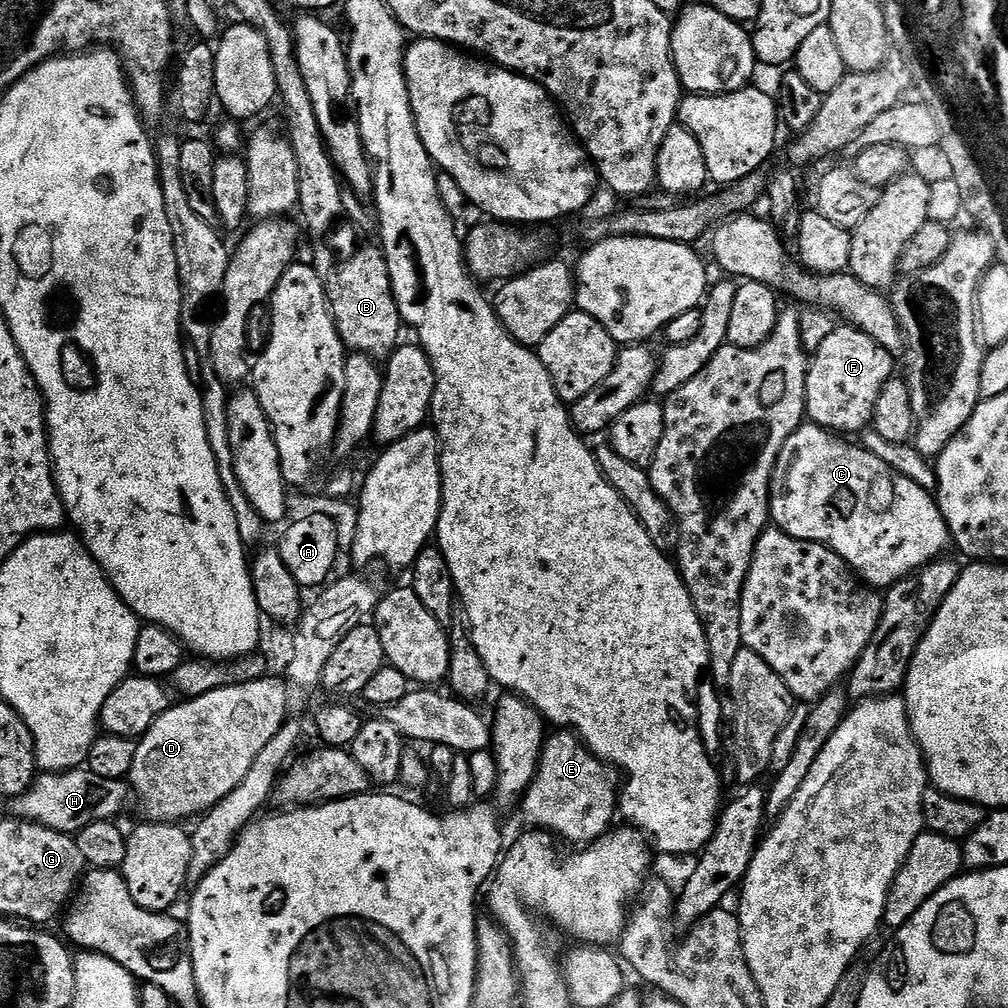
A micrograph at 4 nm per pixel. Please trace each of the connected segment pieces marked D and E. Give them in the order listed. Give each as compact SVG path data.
M265 678L210 690L193 700L173 703L152 723L147 734L139 737L134 766L127 777L135 799L136 796L140 799L145 821L185 822L191 816L199 817L226 798L246 778L258 754L290 716L290 688L283 679L280 680Z
M556 730L545 739L544 748L540 751L540 764L536 767L536 777L532 780L532 785L525 790L522 797L522 803L524 803L524 816L529 820L531 827L536 830L547 830L552 833L553 837L559 838L560 836L564 840L569 840L572 846L587 846L592 843L593 840L597 840L605 832L609 831L613 827L614 821L618 816L618 776L615 771L609 765L605 764L603 760L599 760L591 750L581 742L580 737L571 730Z

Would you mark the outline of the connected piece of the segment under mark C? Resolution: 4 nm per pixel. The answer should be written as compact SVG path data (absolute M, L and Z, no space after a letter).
M811 422L801 424L797 432L790 434L790 438L786 438L786 442L778 454L776 473L772 476L772 485L768 495L770 520L775 527L781 528L786 534L790 534L790 538L826 545L830 550L834 550L834 554L841 556L849 568L865 584L877 590L887 590L893 584L897 584L902 578L906 578L910 573L916 572L920 568L925 568L927 564L932 563L934 560L941 559L947 553L944 551L950 548L952 544L952 535L946 526L946 518L942 514L940 505L936 503L936 497L933 493L928 492L922 486L918 486L918 482L910 482L910 478L898 474L898 470L886 466L886 462L882 462L882 458L874 458L874 454L870 454L859 443L847 444L844 440L847 439L841 438L837 433L830 432L826 428L820 428L817 424Z

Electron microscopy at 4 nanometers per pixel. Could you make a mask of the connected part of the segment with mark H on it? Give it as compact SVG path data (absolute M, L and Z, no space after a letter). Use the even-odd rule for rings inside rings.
M88 767L71 768L69 772L53 772L37 775L36 781L26 794L11 797L11 815L18 820L41 824L50 830L75 834L81 832L90 822L115 821L116 815L130 800L130 788L124 780L98 778Z

